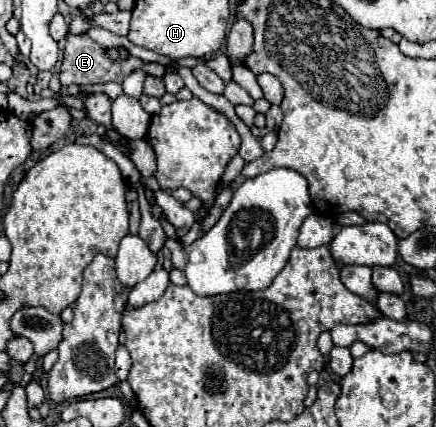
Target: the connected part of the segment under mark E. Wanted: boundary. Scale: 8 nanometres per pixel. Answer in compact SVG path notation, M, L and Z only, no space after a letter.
M68 35L66 47L64 47L64 61L62 61L62 73L60 73L60 83L62 85L98 85L98 83L122 83L134 69L142 67L142 61L138 57L126 57L120 61L112 61L106 55L106 49L92 41L88 35Z

